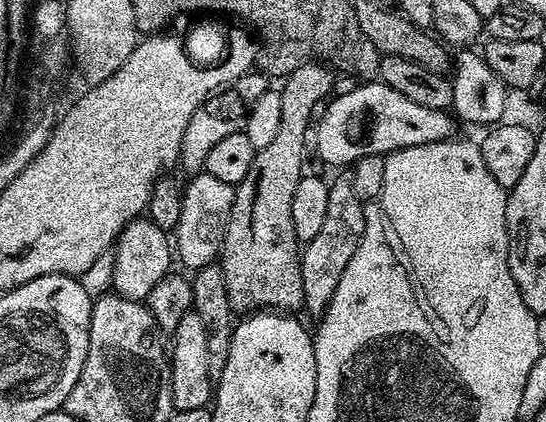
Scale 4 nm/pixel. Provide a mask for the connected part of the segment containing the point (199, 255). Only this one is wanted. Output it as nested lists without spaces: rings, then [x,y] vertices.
[[[204,173],[194,174],[190,179],[193,180],[189,184],[186,182],[183,187],[183,213],[175,232],[175,255],[181,258],[183,266],[200,269],[210,266],[221,254],[235,187],[234,184],[219,181],[219,177]]]

